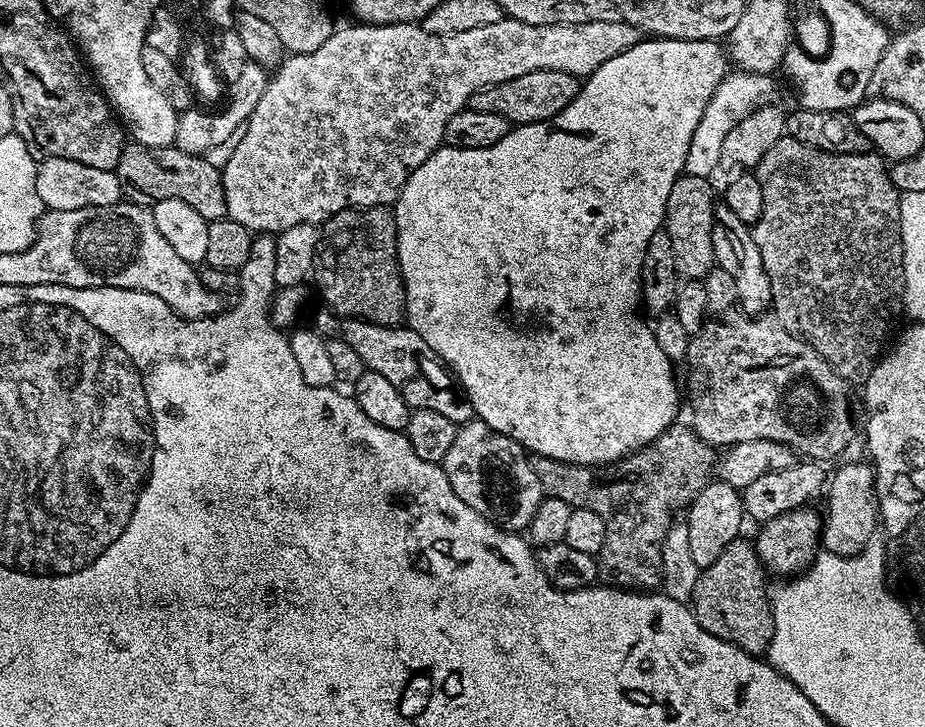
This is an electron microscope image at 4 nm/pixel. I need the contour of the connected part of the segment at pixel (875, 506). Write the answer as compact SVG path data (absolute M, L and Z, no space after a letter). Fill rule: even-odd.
M871 463L844 464L836 473L831 473L826 484L828 496L828 516L822 520L822 548L825 552L833 552L839 556L857 556L869 540L877 535L878 525L881 523L880 503L876 501L876 473Z

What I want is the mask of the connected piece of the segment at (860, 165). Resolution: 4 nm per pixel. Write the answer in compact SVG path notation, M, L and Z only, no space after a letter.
M785 134L781 140L774 142L770 150L762 158L762 162L756 165L754 174L762 186L762 218L758 218L756 224L751 225L752 237L758 246L758 254L762 254L762 266L766 266L766 274L770 278L770 290L772 291L772 308L776 312L775 319L788 332L806 341L840 377L849 382L863 382L872 373L874 366L879 361L886 345L893 339L892 327L896 319L904 312L904 247L902 246L902 234L900 233L900 193L894 186L889 165L883 156L875 150L863 152L829 152L827 148L816 148L801 140L795 140L793 136Z

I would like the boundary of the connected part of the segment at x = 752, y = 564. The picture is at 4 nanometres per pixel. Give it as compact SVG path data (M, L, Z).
M738 538L702 569L698 586L690 607L696 616L698 626L714 638L722 638L751 656L763 657L774 638L774 614L770 599L770 588L764 585L766 570L756 554L756 547L751 539Z

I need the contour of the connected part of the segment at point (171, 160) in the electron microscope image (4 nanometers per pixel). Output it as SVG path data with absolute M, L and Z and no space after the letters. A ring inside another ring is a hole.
M135 142L125 143L124 153L118 162L115 173L120 178L121 185L133 188L136 192L141 192L144 196L149 196L149 201L155 202L162 198L182 198L182 202L190 202L202 218L209 220L222 220L228 215L226 210L226 194L224 193L224 177L221 169L210 166L210 162L204 156L186 154L183 150L175 146L167 148L151 148L145 144Z

